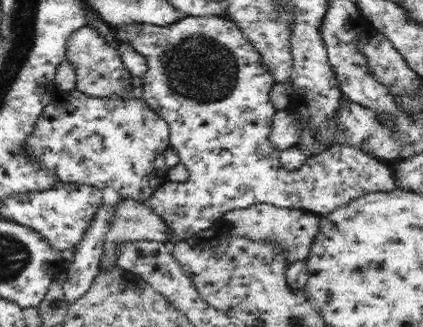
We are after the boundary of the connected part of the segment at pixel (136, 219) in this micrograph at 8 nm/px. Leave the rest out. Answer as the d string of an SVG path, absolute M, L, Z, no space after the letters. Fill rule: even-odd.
M122 198L114 205L110 230L102 244L101 272L117 265L117 252L123 242L139 240L167 243L170 227L147 202Z

